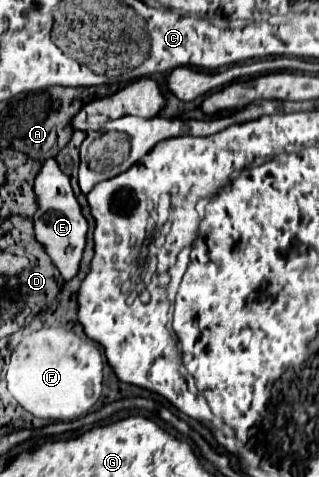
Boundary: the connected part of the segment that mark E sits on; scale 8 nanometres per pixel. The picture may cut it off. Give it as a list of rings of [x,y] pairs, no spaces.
[[[53,158],[43,162],[39,174],[35,176],[33,188],[35,188],[35,202],[37,202],[37,212],[33,214],[35,238],[39,244],[43,244],[45,252],[49,254],[53,266],[59,270],[63,280],[69,280],[79,270],[79,260],[81,260],[81,254],[85,248],[87,220],[81,214],[81,208],[71,190],[69,178],[59,170],[59,166]]]

